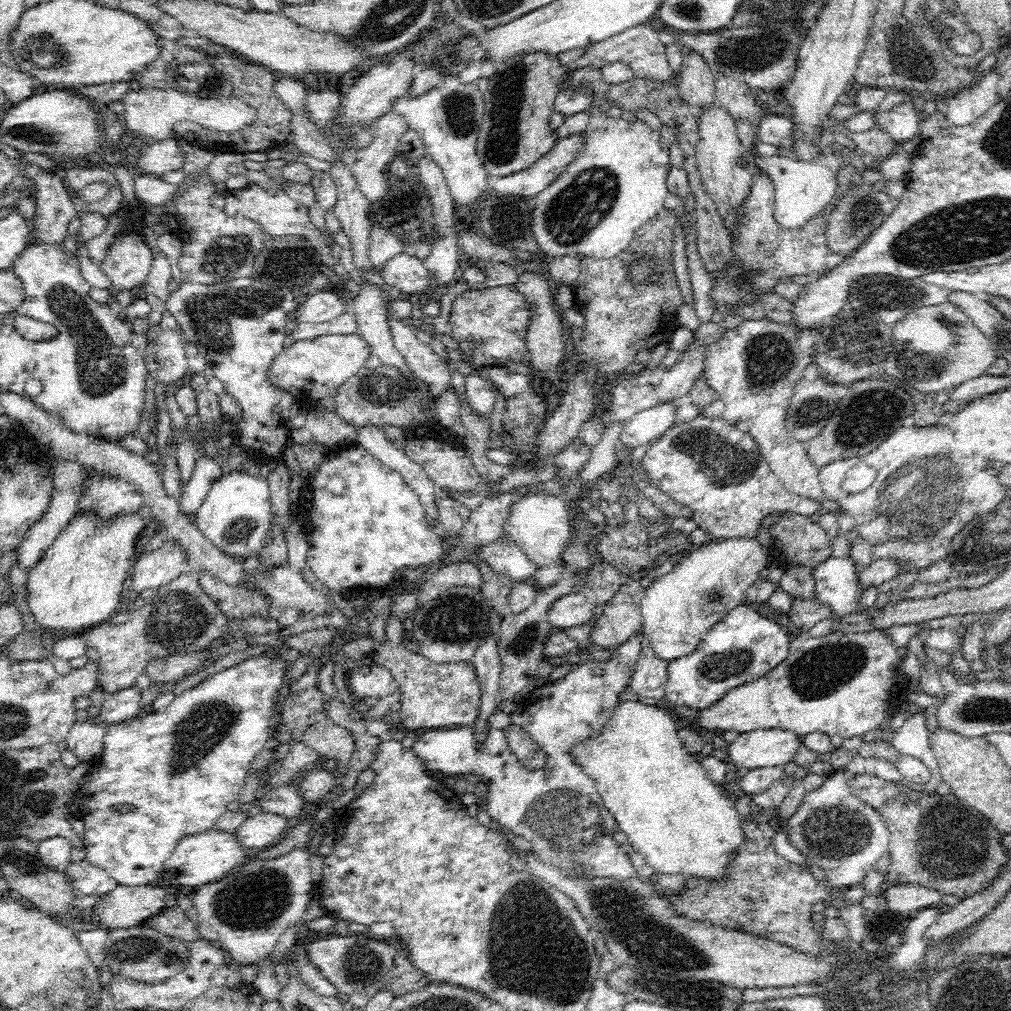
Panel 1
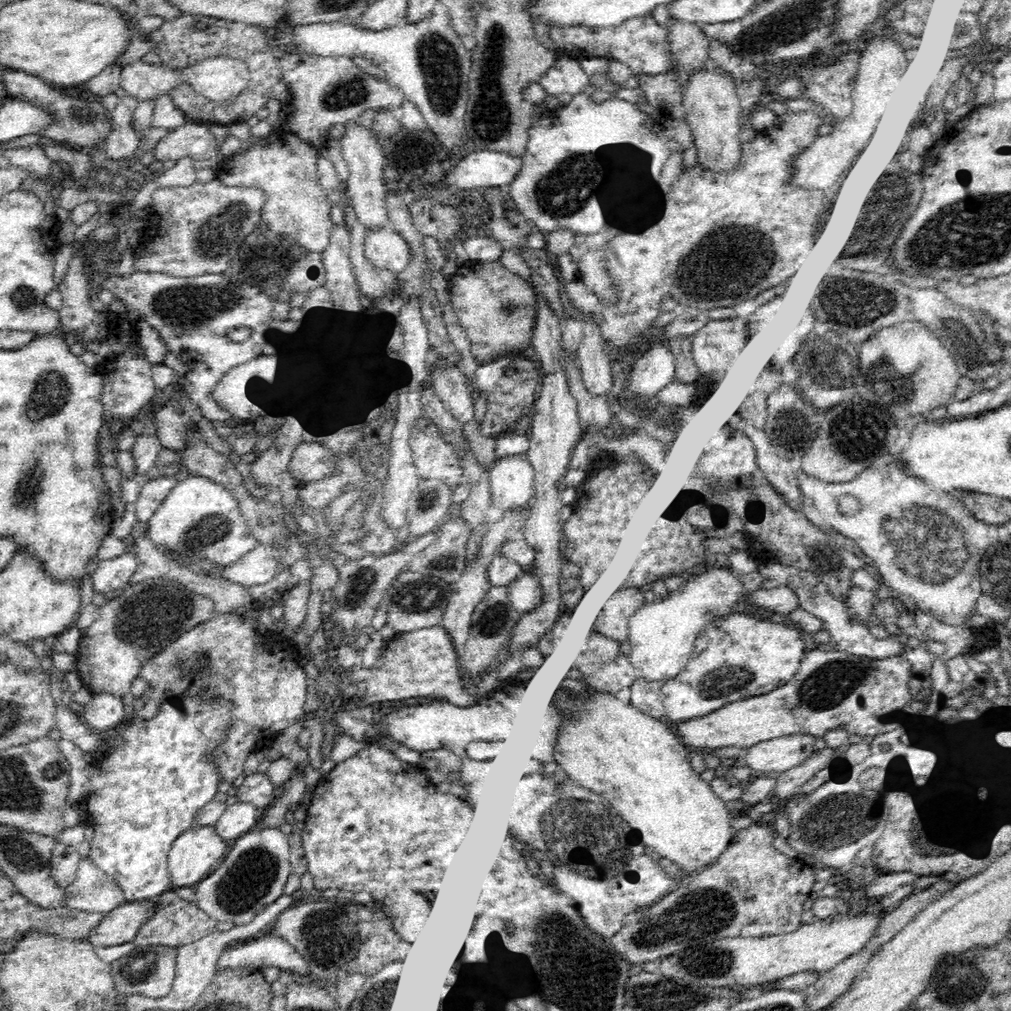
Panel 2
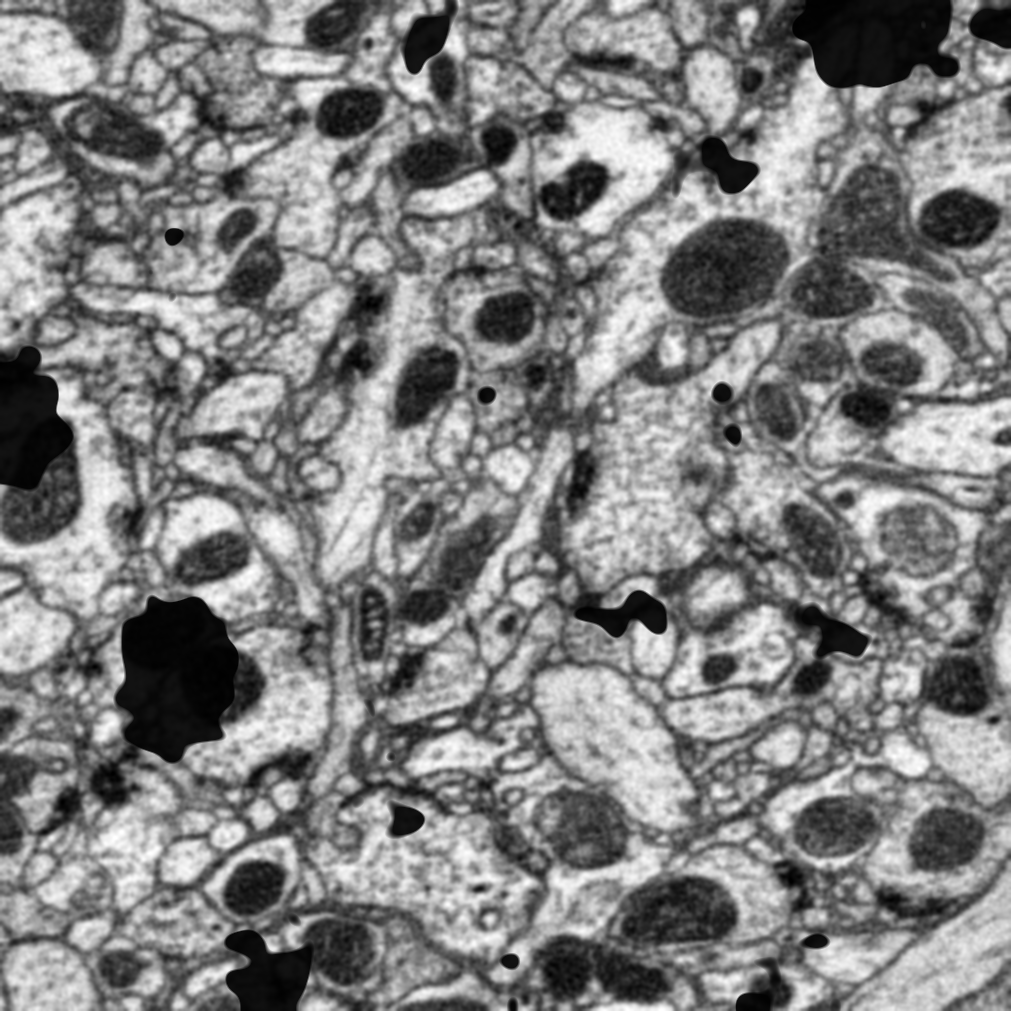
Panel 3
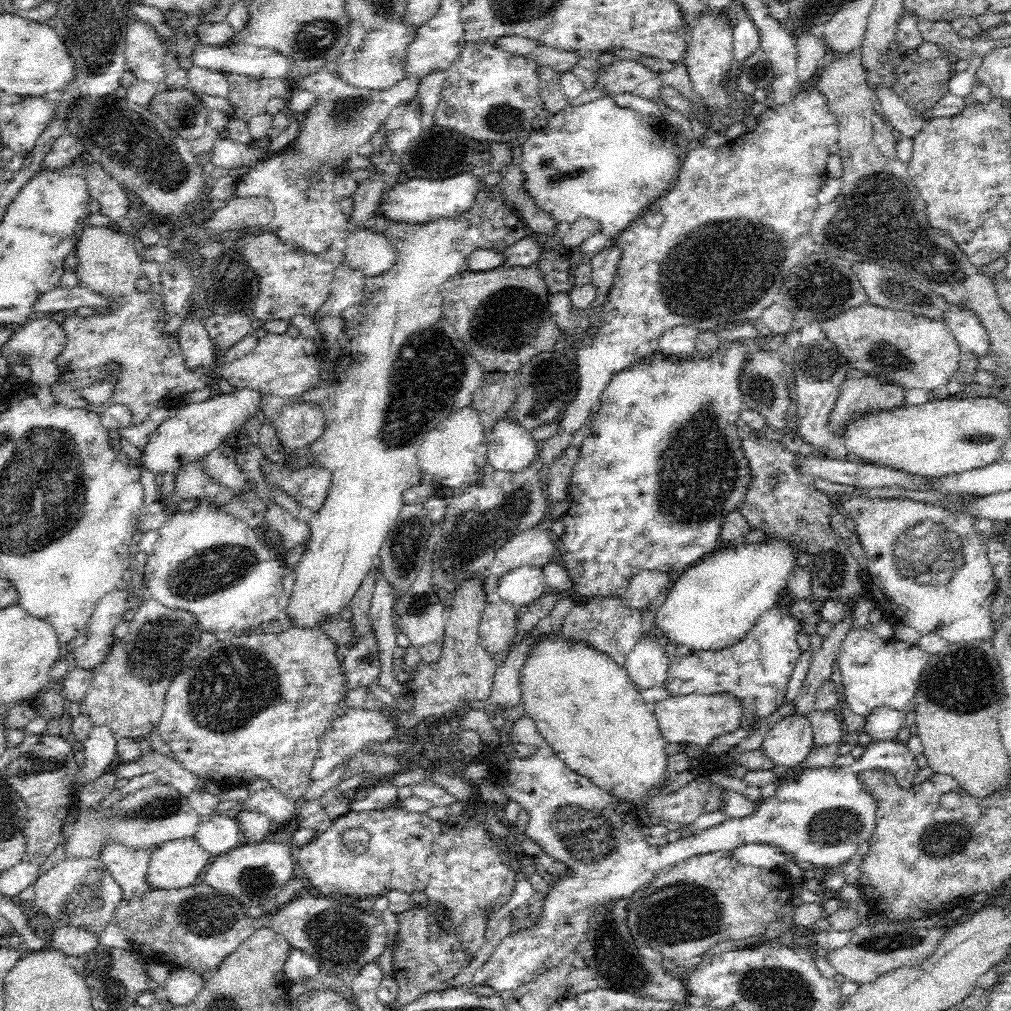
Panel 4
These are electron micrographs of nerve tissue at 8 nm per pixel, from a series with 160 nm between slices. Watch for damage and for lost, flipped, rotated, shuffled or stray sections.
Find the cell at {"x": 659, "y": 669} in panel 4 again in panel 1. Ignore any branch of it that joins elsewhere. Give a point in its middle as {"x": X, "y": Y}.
{"x": 680, "y": 609}

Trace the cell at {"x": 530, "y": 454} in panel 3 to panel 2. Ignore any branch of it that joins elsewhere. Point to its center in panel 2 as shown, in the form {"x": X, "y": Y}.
{"x": 513, "y": 484}

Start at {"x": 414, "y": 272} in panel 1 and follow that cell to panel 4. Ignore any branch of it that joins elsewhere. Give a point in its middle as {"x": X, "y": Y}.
{"x": 371, "y": 254}

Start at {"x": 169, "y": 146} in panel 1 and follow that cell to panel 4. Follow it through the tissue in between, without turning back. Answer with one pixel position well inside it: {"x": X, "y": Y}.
{"x": 228, "y": 154}

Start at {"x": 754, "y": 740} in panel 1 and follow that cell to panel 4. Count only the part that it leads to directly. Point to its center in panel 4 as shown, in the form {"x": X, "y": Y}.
{"x": 789, "y": 742}

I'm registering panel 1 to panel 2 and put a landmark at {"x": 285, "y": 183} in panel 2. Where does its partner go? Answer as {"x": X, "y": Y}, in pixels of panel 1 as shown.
{"x": 298, "y": 210}

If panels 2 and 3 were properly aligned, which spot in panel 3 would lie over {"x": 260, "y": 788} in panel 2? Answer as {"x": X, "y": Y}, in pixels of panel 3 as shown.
{"x": 272, "y": 802}

